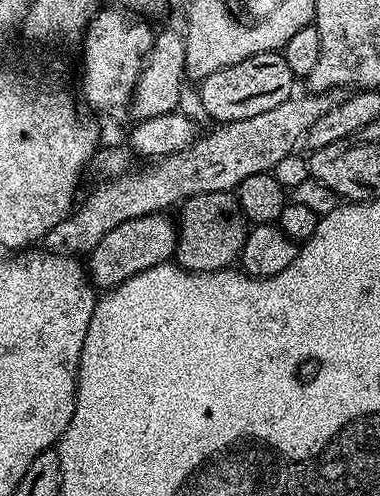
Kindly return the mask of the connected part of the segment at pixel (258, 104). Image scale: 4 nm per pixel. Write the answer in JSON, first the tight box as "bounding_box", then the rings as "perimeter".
{"bounding_box":[198,51,294,123],"perimeter":[[[277,51],[275,53],[259,53],[250,59],[242,59],[242,63],[234,63],[230,67],[222,67],[218,71],[214,71],[214,75],[199,82],[198,92],[207,116],[211,119],[213,117],[216,123],[225,123],[251,119],[254,115],[260,115],[264,111],[278,107],[280,103],[293,96],[292,82],[294,82],[294,76],[290,66],[286,63],[283,52]]]}

